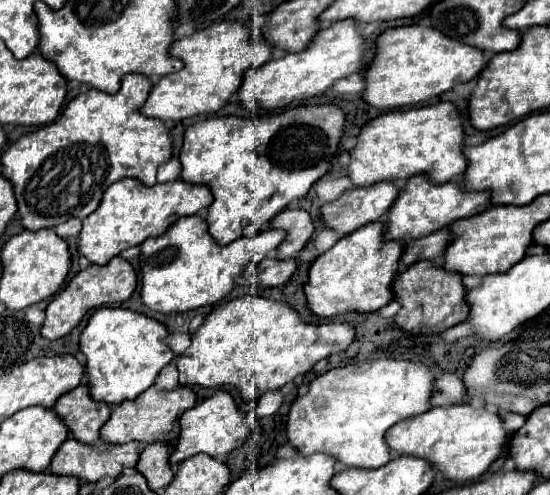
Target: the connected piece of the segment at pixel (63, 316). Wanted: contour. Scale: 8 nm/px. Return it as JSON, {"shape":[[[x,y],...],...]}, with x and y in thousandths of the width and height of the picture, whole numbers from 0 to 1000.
{"shape":[[[218,517],[204,521],[204,529],[178,537],[164,533],[156,545],[145,545],[84,618],[84,646],[76,655],[76,683],[84,687],[105,687],[120,679],[131,663],[138,663],[153,638],[153,630],[182,618],[200,618],[200,614],[218,614],[240,598],[247,582],[247,549],[244,541],[222,525]]]}

